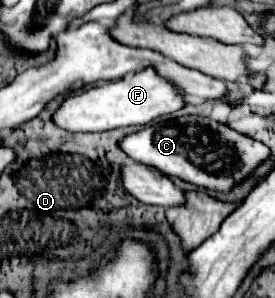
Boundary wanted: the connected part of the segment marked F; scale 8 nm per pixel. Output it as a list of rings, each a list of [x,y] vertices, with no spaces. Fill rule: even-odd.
[[[147,66],[141,72],[127,74],[125,78],[91,88],[83,94],[69,96],[53,114],[53,122],[69,132],[105,132],[123,126],[137,126],[155,120],[157,116],[177,112],[185,106],[183,92],[177,86]]]

